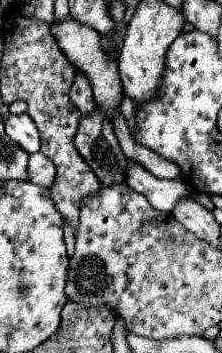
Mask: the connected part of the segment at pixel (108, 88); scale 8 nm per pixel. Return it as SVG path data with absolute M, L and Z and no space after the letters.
M67 18L63 22L53 22L51 30L53 30L53 36L57 38L57 42L61 42L61 50L65 50L65 56L69 58L69 62L73 62L81 72L85 72L89 76L93 94L95 94L95 102L101 102L101 106L105 106L105 114L109 114L109 118L111 118L113 110L119 108L119 102L121 102L121 80L117 74L117 64L105 62L105 54L101 54L99 32L89 26L81 26L73 18Z

